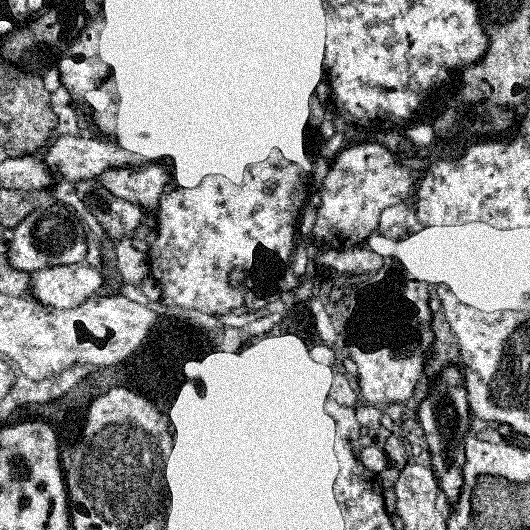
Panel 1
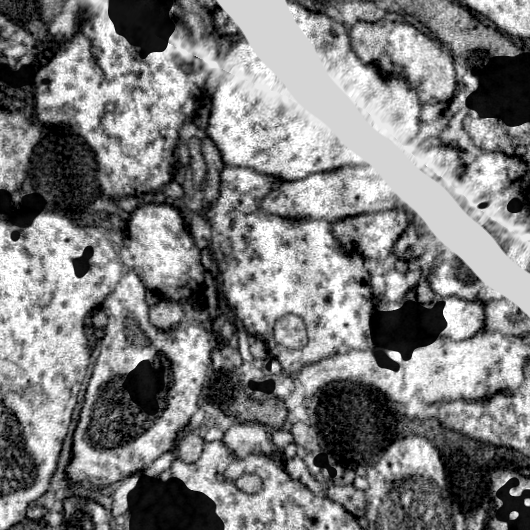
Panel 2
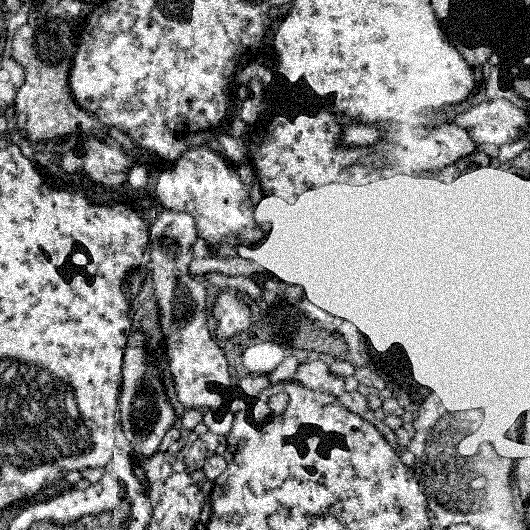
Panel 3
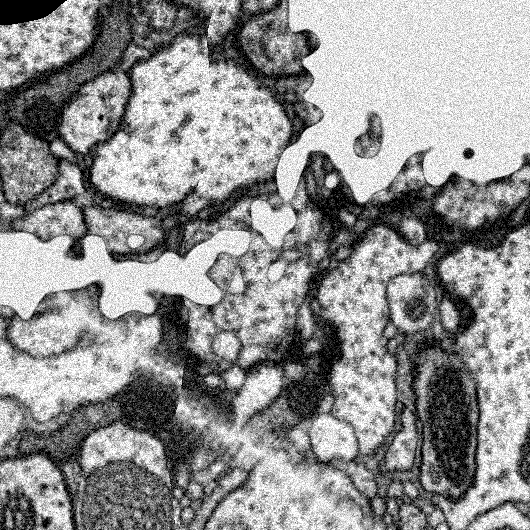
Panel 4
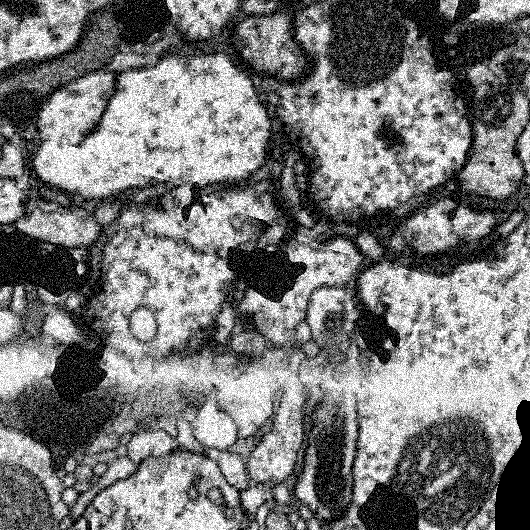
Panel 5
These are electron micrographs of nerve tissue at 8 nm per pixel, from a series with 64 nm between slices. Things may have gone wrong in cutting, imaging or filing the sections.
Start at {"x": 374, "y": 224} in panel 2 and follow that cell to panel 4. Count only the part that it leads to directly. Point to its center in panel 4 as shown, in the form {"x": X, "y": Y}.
{"x": 111, "y": 232}

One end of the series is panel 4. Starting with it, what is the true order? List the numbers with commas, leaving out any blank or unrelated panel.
4, 5, 3, 1, 2

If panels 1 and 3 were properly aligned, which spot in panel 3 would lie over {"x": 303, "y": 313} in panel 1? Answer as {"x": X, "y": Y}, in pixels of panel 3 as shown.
{"x": 275, "y": 312}

